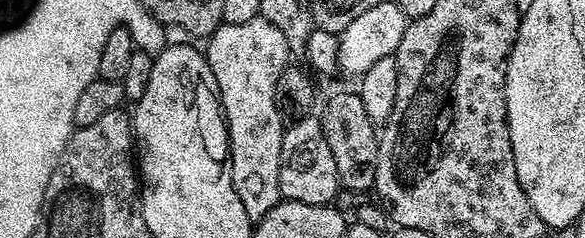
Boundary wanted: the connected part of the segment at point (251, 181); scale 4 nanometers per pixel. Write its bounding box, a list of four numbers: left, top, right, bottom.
[203,17,291,221]

